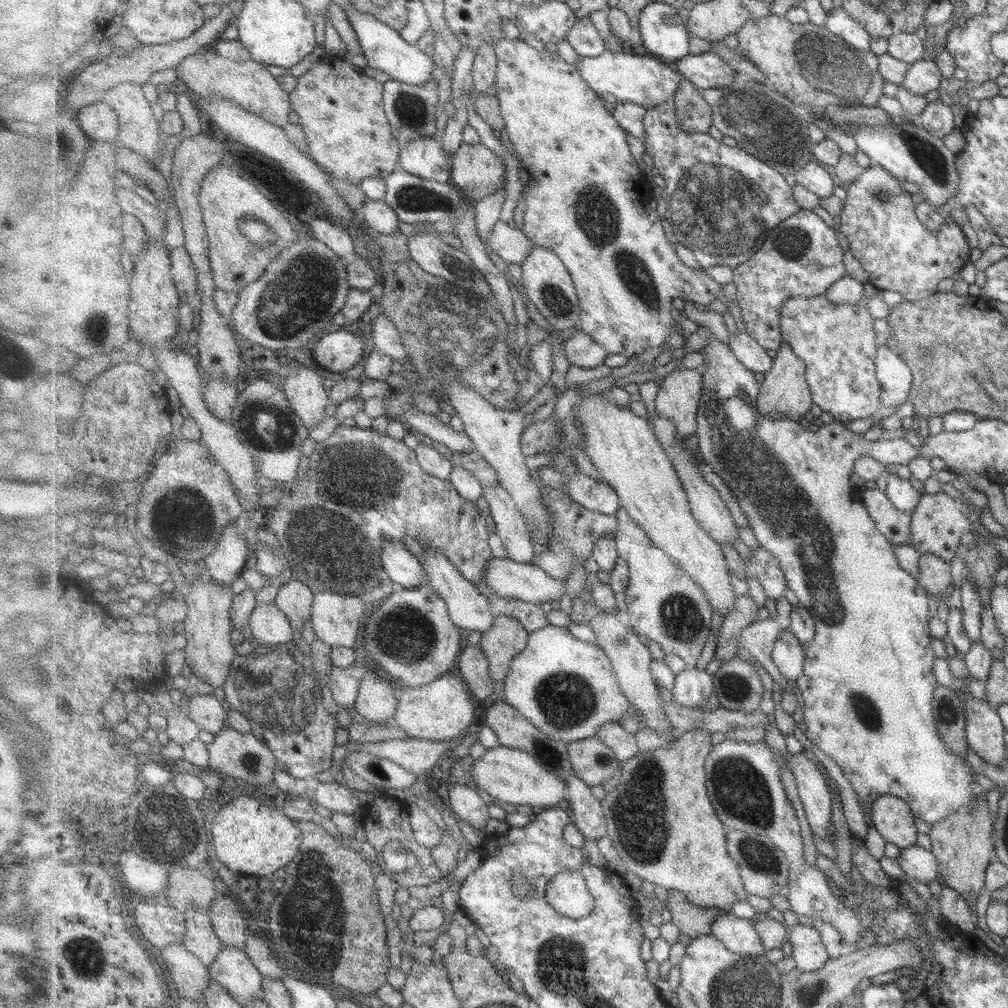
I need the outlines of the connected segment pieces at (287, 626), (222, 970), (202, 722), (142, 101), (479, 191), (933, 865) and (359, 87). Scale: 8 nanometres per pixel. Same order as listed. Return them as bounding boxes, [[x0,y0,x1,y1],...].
[[249,603,297,645],[208,946,264,1006],[186,694,229,735],[102,83,161,162],[451,142,507,203],[896,844,941,884],[290,59,401,185]]

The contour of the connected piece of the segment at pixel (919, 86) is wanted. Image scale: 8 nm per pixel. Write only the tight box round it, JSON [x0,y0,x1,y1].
[901,58,943,96]

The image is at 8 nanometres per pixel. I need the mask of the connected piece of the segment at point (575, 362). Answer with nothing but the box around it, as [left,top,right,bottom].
[565,327,607,369]

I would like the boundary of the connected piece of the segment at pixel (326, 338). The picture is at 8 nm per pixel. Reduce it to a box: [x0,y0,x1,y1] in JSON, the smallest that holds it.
[311,332,366,377]

